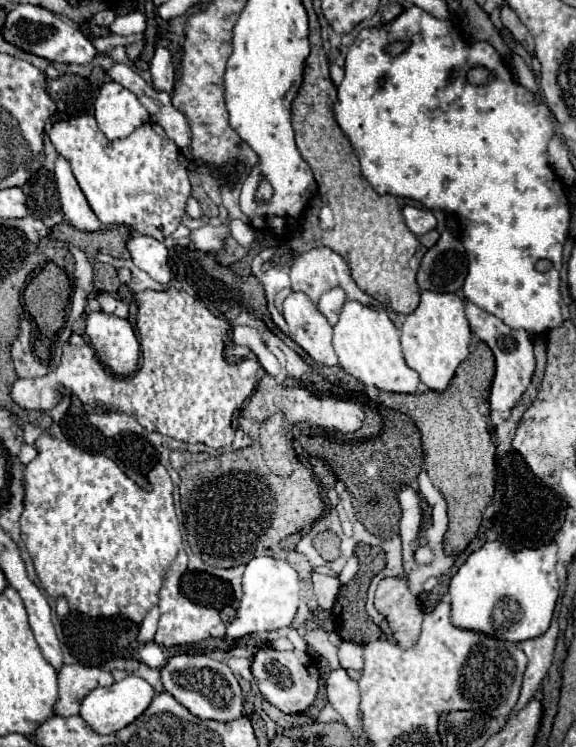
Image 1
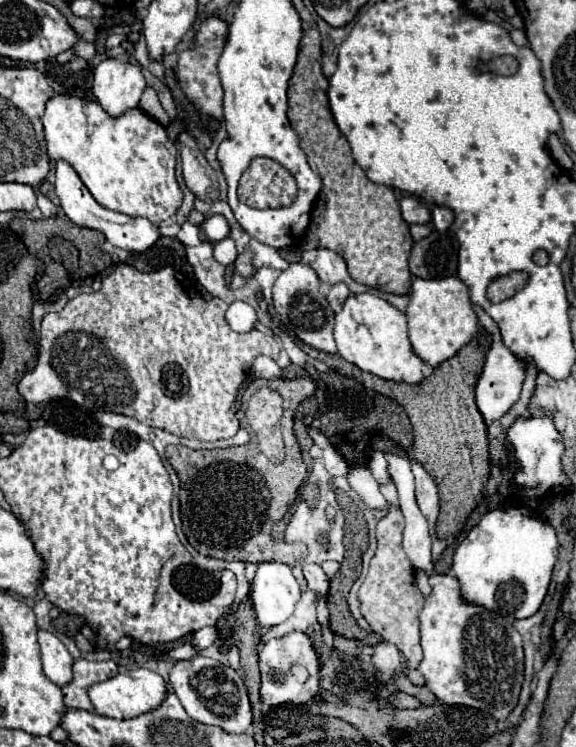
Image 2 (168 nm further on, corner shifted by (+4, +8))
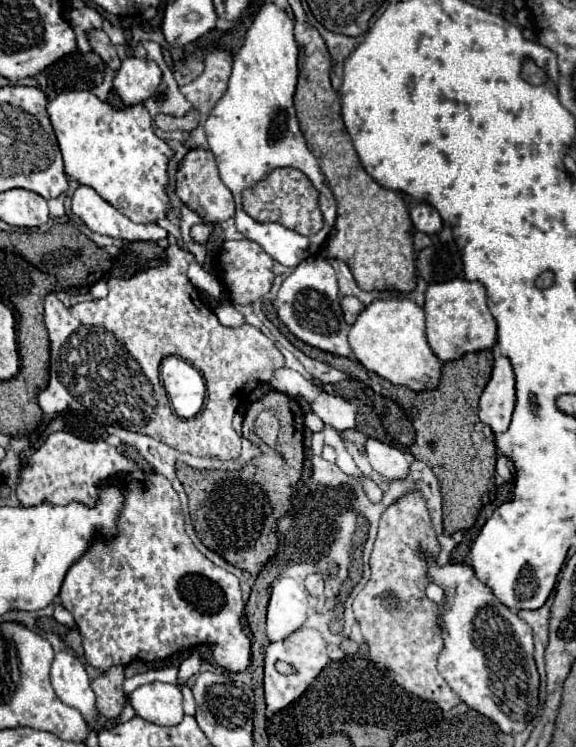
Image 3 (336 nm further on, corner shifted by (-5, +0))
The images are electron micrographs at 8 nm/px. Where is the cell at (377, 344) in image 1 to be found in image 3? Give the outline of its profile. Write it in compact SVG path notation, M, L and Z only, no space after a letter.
M407 298L371 302L349 328L349 344L355 358L369 372L375 372L391 384L411 390L433 390L439 384L441 362L427 344L423 308Z

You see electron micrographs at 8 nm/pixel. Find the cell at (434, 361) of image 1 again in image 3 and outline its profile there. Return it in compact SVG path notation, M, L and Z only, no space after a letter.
M451 280L431 284L425 294L425 316L427 316L427 342L441 362L457 360L469 352L485 350L497 342L497 326L487 308L485 288L481 282Z

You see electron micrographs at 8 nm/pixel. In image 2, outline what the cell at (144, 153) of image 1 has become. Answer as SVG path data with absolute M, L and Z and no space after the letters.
M56 94L46 102L42 122L48 156L52 160L66 160L104 208L128 216L142 216L152 224L168 220L180 208L182 190L174 176L176 146L162 124L146 116L140 108L110 116L94 100Z

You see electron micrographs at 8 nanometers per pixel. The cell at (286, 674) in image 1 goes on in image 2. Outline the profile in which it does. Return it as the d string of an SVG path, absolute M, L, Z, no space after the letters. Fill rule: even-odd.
M294 630L282 638L270 638L262 644L260 648L260 674L262 674L262 686L260 686L260 700L262 704L268 706L278 706L284 702L292 704L304 704L308 702L314 694L318 692L318 672L320 672L320 662L318 655L314 652L312 640L306 632ZM292 664L302 664L308 672L306 682L298 682L290 670Z

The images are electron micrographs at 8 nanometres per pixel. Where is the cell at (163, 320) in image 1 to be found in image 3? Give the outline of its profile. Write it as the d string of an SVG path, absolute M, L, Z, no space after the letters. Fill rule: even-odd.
M169 236L167 262L149 268L131 278L109 278L109 296L103 300L79 302L65 308L55 294L45 298L45 326L51 340L51 378L43 392L39 392L39 408L47 416L65 410L87 410L99 424L115 424L131 432L147 434L167 446L189 452L195 456L215 456L221 460L237 458L241 452L241 436L231 426L239 396L253 390L271 378L273 370L285 364L283 354L277 350L261 330L245 324L241 328L227 328L219 322L215 312L201 302L197 288L187 278L187 266L193 254L181 250L173 236ZM167 356L179 356L195 366L207 380L207 398L201 412L193 418L179 418L165 394L159 380L159 364Z

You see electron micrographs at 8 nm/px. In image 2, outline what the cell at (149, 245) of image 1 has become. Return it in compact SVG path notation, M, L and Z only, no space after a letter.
M58 160L56 162L56 194L60 198L60 206L64 210L64 214L76 224L76 226L82 226L82 228L92 228L92 230L98 230L106 236L108 242L112 242L114 246L120 246L124 250L130 250L130 252L144 252L148 250L158 238L160 238L160 232L158 232L158 226L152 224L150 220L146 218L134 218L134 216L128 216L128 214L120 214L120 212L112 212L104 206L100 206L94 196L90 194L90 190L84 186L84 182L80 180L80 176L76 174L76 170L64 162L64 160Z

